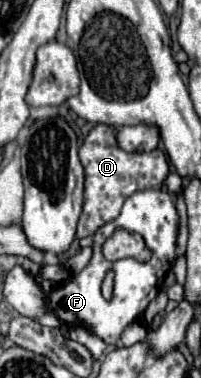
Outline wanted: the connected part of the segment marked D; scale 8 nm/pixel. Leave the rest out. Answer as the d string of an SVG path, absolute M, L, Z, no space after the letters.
M103 124L95 126L89 132L83 146L79 148L79 158L85 168L85 204L77 226L77 238L91 236L105 222L115 220L121 212L125 198L131 196L133 192L147 188L161 188L169 172L167 158L161 150L153 150L145 154L123 152L115 140L115 128Z

